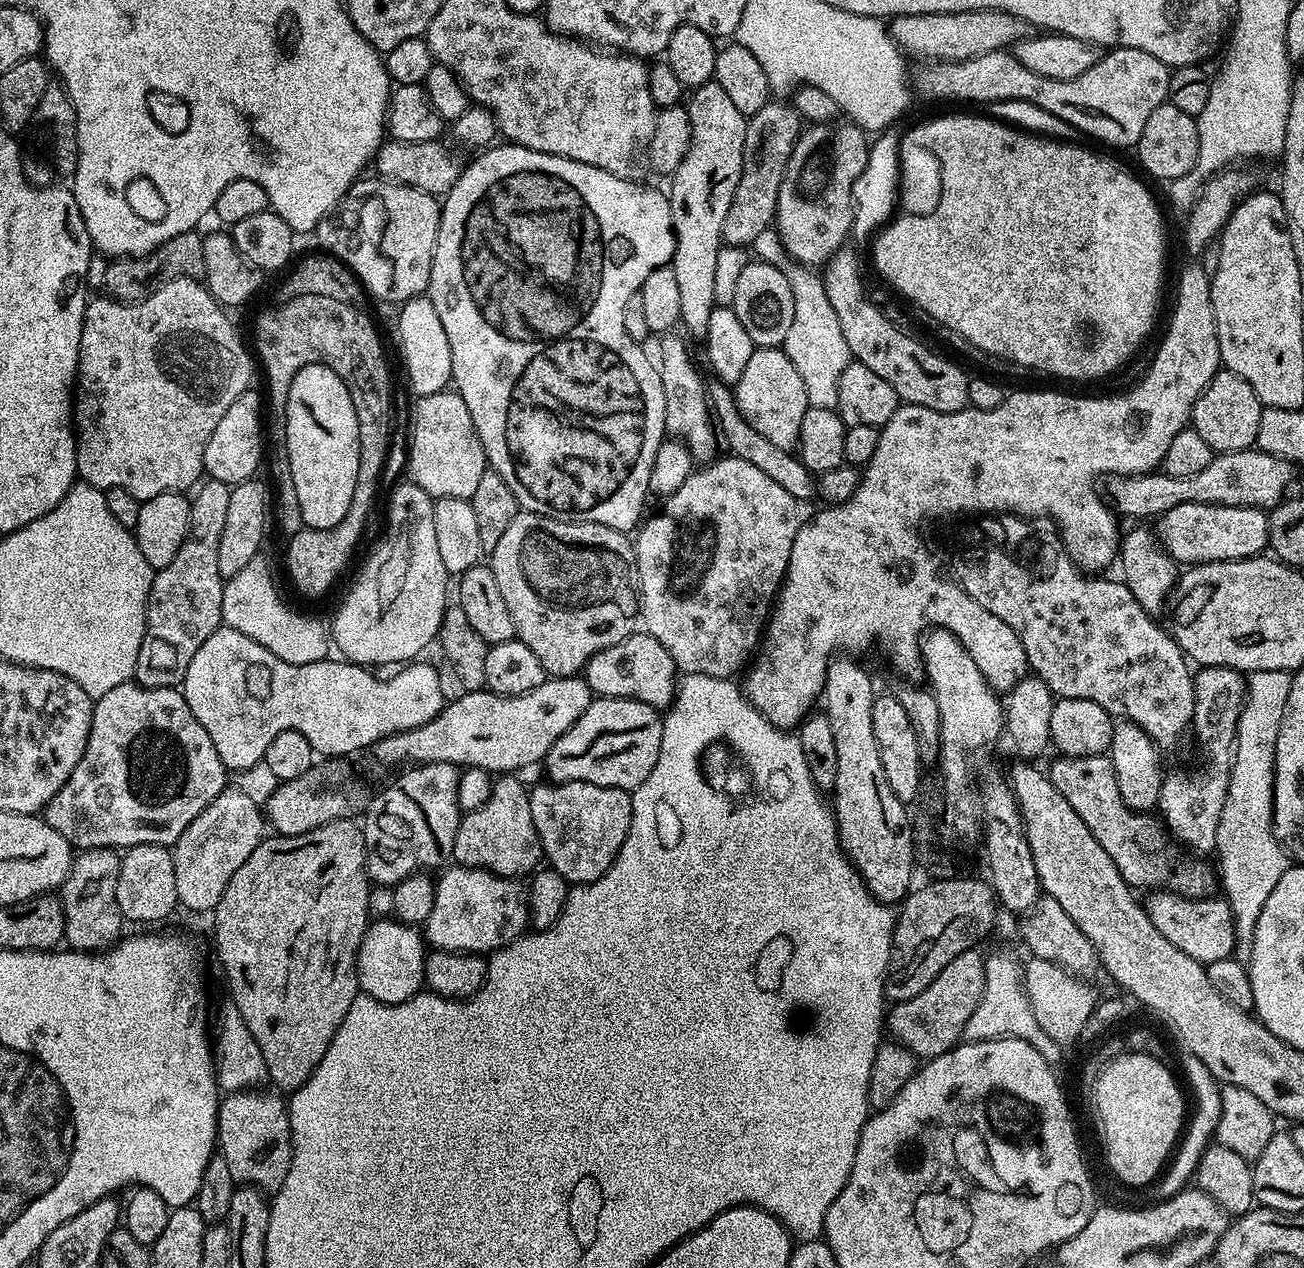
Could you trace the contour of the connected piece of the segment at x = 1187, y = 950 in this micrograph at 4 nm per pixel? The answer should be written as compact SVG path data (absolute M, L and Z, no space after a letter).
M1156 890L1146 900L1146 911L1150 922L1173 946L1178 946L1182 954L1190 954L1199 964L1207 966L1222 958L1232 956L1232 947L1236 945L1236 927L1227 900L1223 898L1189 898L1171 890Z

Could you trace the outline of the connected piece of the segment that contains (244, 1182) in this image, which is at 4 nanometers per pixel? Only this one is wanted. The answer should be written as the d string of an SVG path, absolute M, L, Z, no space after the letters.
M245 1090L225 1095L216 1109L216 1139L219 1155L226 1158L226 1167L237 1185L272 1194L282 1186L290 1170L292 1131L285 1097L268 1091Z

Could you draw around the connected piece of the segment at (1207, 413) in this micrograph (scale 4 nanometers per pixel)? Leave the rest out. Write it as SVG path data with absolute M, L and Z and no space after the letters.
M1221 370L1214 374L1206 390L1202 390L1202 394L1194 402L1190 427L1205 440L1206 446L1210 446L1213 453L1241 452L1255 445L1258 422L1262 419L1264 407L1246 378Z

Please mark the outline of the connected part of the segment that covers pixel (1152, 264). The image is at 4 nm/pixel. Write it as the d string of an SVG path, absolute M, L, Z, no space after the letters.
M940 116L925 124L917 123L915 127L916 140L928 144L928 148L940 156L940 164L944 164L944 204L940 204L940 212L928 216L928 220L897 215L875 237L872 256L885 282L897 288L910 303L917 304L926 315L933 316L938 323L945 324L966 343L973 344L988 356L997 356L1000 360L1009 360L1060 380L1100 380L1118 371L1152 332L1156 303L1160 300L1160 279L1164 276L1164 224L1147 186L1096 152L1087 152L1076 144L1063 144L1060 140L1047 140L1044 136L1031 136L984 116Z

